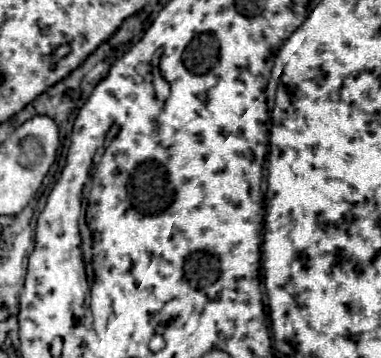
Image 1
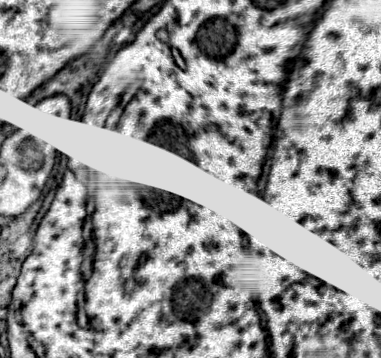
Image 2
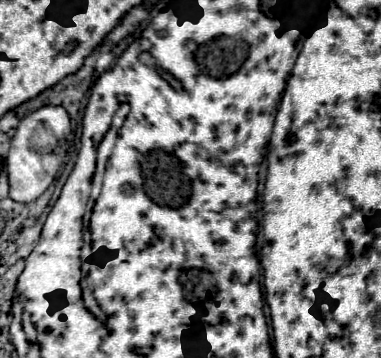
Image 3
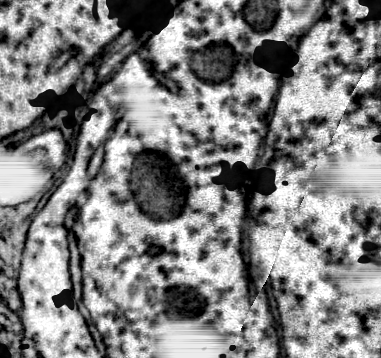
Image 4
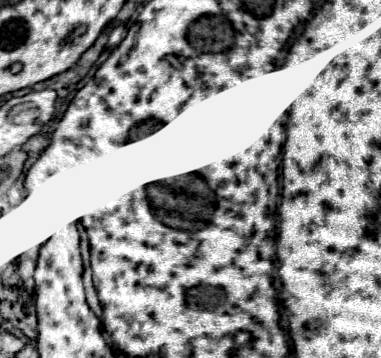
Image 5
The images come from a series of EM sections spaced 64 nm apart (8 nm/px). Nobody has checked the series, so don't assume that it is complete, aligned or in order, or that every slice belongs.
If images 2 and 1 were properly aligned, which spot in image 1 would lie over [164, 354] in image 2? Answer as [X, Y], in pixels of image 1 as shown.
[177, 324]

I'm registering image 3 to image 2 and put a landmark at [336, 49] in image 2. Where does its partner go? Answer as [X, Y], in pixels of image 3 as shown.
[315, 70]

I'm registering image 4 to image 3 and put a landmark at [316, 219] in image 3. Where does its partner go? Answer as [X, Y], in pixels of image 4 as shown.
[316, 213]

